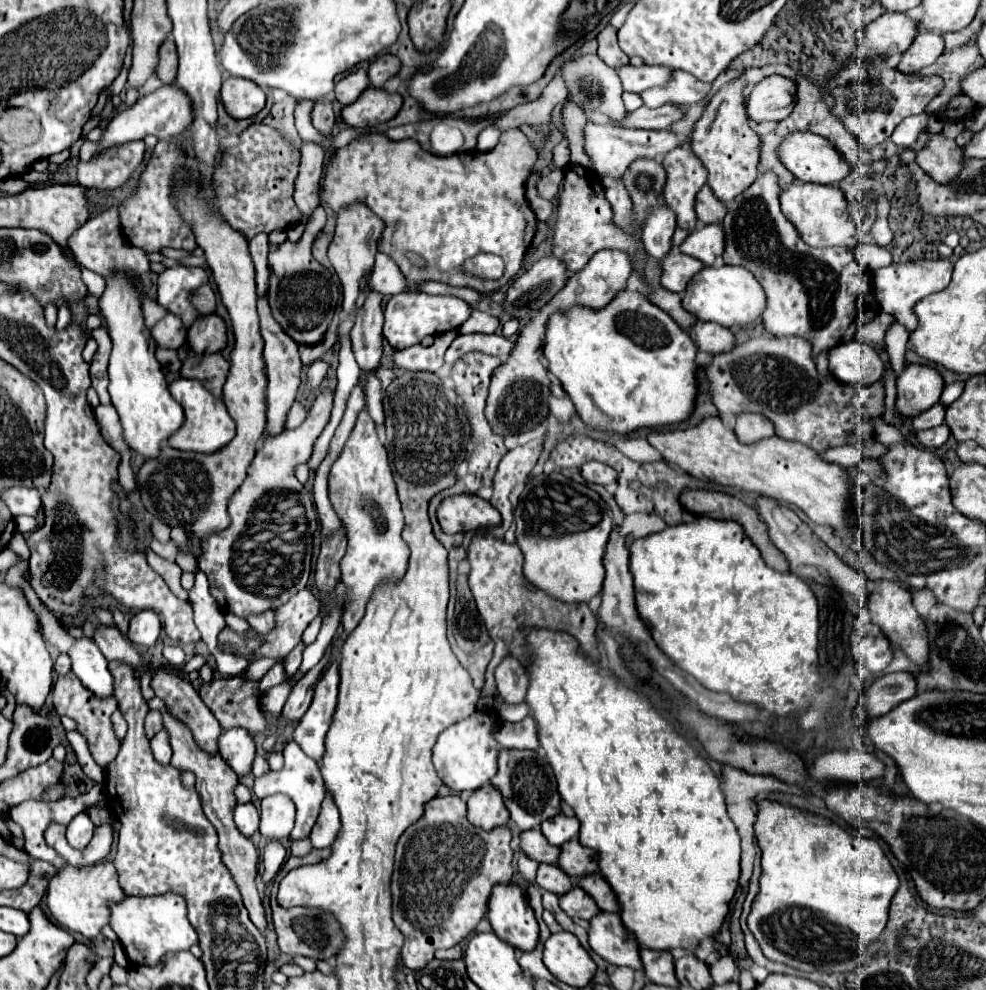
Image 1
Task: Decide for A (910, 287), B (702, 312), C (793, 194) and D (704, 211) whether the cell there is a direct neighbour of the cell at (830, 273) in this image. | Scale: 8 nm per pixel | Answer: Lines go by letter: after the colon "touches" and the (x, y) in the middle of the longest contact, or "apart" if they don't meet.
A: touches (873, 293)
B: touches (757, 280)
C: touches (799, 234)
D: touches (725, 213)

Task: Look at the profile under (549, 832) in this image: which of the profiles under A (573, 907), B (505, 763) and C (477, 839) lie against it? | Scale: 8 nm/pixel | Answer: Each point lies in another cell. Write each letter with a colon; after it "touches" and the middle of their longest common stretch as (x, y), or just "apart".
A: apart
B: touches (548, 818)
C: apart

